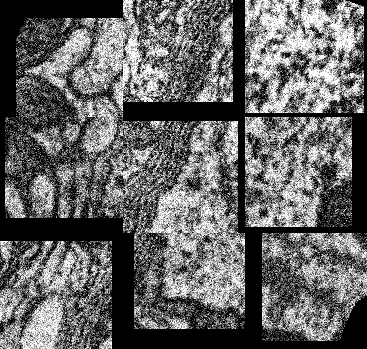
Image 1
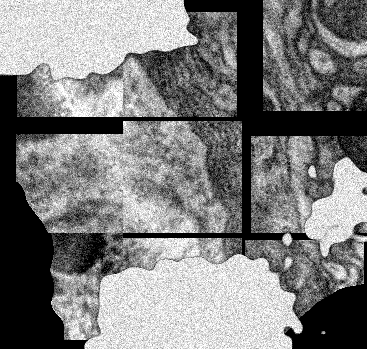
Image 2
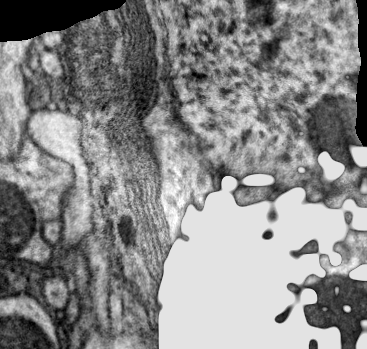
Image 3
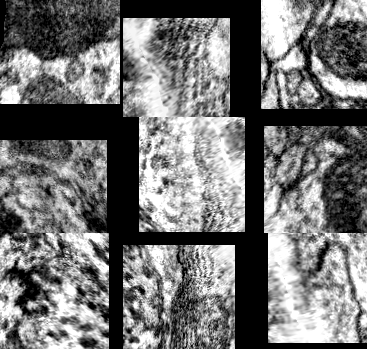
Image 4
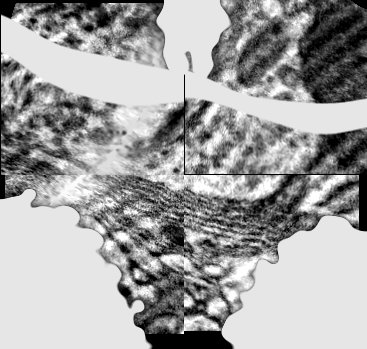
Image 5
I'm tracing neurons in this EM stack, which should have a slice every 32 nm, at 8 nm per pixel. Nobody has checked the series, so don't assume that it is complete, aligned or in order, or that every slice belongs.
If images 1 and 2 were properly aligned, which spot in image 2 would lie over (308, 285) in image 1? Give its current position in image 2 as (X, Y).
(78, 180)

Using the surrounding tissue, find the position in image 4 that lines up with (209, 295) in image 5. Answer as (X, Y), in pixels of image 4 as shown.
(290, 68)

